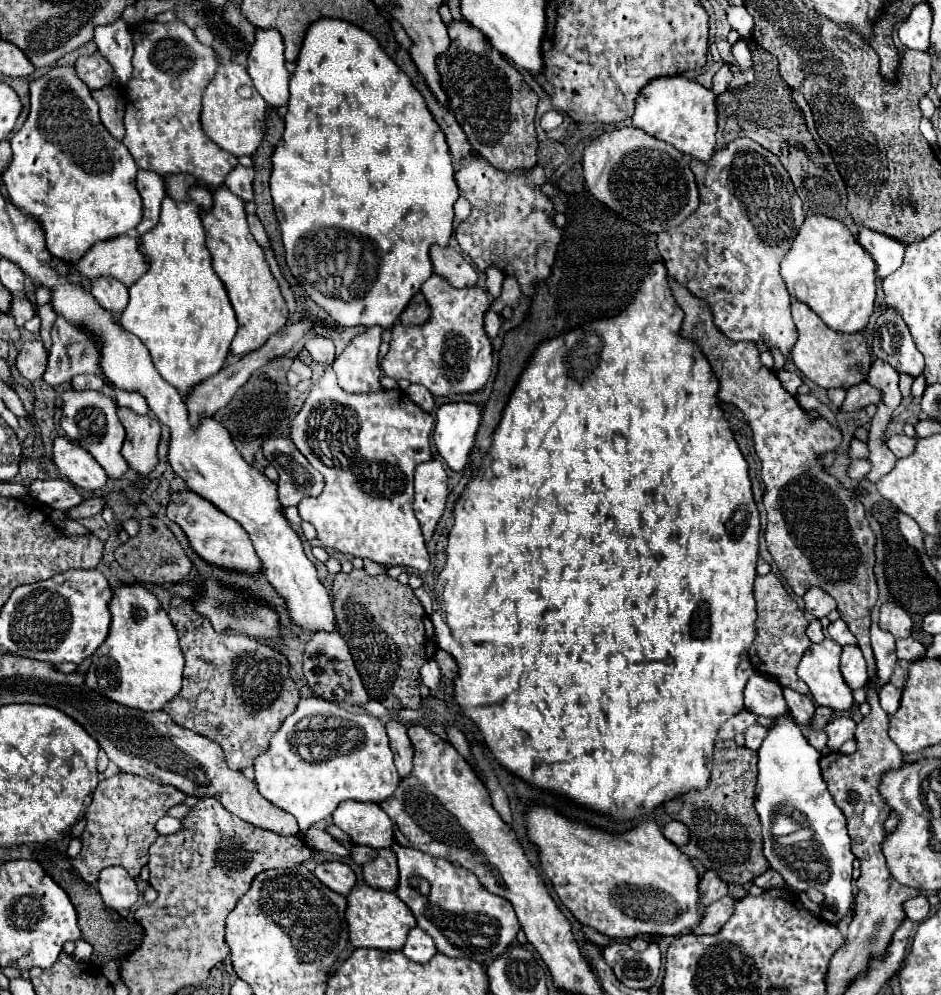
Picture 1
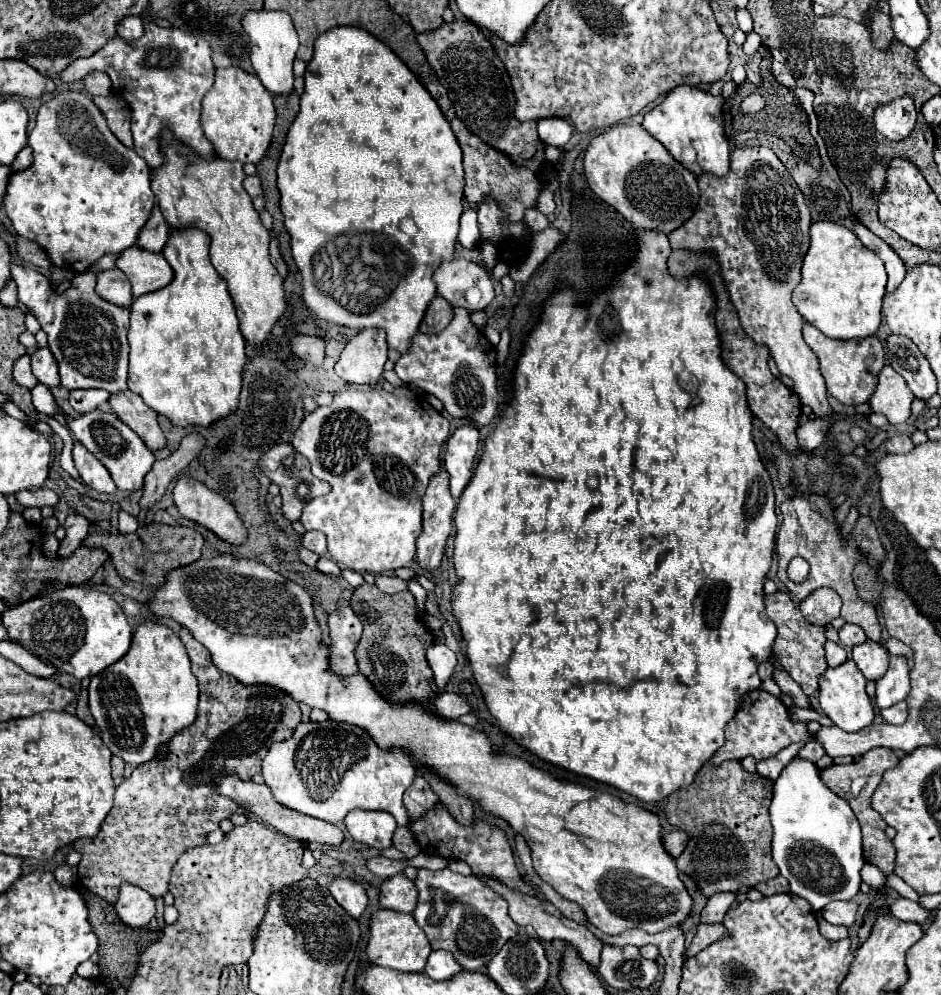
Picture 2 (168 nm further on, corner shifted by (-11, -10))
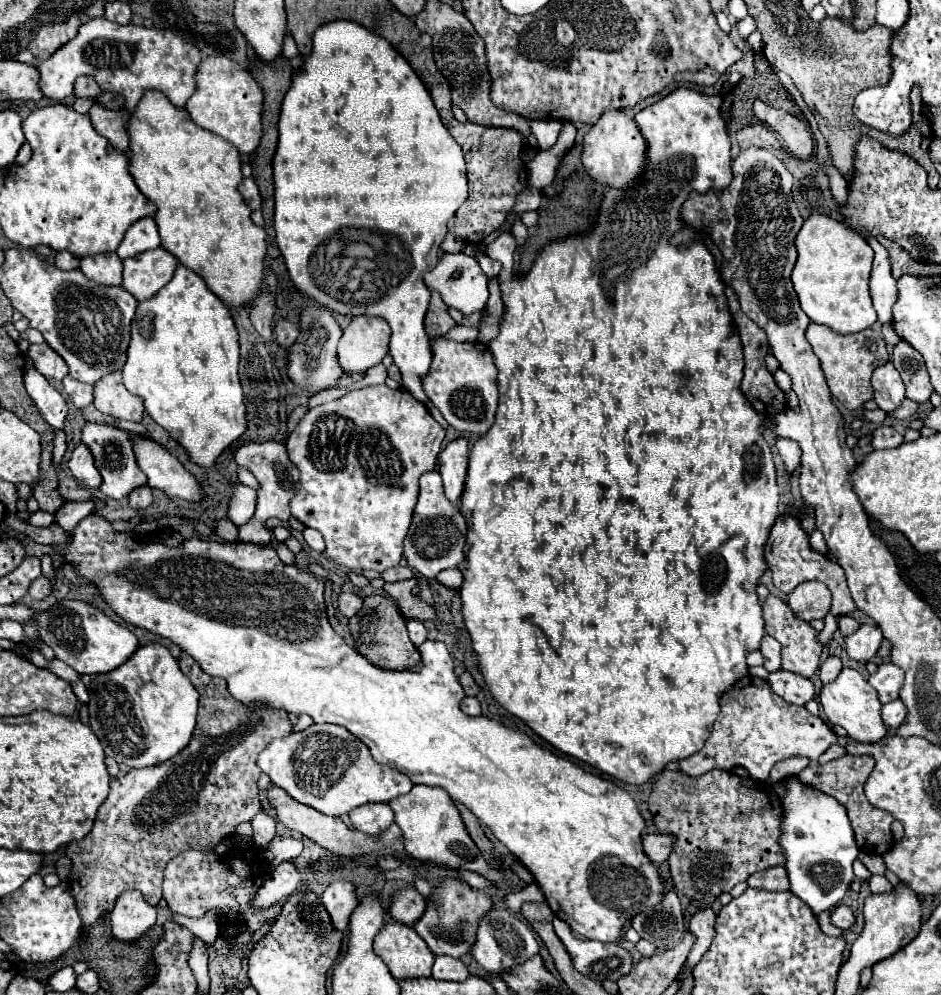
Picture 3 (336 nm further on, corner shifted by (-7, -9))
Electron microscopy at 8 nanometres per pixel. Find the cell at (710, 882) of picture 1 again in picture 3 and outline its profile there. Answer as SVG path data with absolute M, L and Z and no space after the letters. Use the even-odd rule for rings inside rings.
M701 908L693 914L691 922L689 922L689 930L691 934L695 934L695 946L687 958L687 964L697 964L699 958L707 952L707 948L711 946L711 940L713 940L713 924L715 924L715 914L711 908Z

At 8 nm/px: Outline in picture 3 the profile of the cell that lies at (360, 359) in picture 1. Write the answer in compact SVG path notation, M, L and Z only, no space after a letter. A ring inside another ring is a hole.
M355 316L339 340L339 364L349 374L365 372L389 352L391 330L379 316Z

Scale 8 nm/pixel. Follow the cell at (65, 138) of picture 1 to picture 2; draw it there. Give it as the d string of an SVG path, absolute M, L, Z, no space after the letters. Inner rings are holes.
M61 91L43 101L37 113L37 125L27 143L33 149L33 163L25 171L11 175L3 201L7 217L21 237L39 243L53 265L71 273L83 273L103 255L119 253L135 245L155 203L155 195L149 187L149 167L133 149L127 149L109 131L103 113L89 95Z

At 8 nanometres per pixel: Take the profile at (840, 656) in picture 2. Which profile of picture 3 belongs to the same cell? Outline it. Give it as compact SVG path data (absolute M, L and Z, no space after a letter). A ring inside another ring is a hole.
M829 656L829 658L821 664L821 668L819 668L819 678L821 678L821 682L823 682L823 684L833 682L835 676L839 676L841 668L843 668L843 666L841 666L841 660L839 660L837 656Z

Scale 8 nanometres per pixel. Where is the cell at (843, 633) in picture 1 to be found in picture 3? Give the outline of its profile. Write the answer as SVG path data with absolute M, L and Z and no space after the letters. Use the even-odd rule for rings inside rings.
M841 616L839 618L839 630L841 630L843 636L853 634L857 628L859 628L859 622L855 618L851 618L851 616Z

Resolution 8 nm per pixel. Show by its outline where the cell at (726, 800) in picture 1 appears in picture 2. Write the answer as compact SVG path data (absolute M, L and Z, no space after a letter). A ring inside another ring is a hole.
M733 759L721 765L705 763L693 785L667 797L665 815L669 823L689 835L689 843L675 863L681 873L697 881L703 895L711 897L719 891L737 893L779 875L771 859L771 793L771 779L747 773L741 761Z

